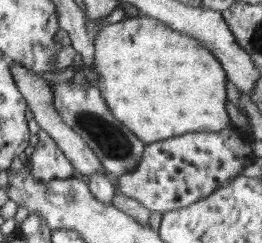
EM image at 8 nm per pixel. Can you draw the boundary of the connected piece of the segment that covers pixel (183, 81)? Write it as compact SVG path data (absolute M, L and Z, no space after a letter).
M136 16L125 18L117 24L107 24L94 32L95 47L95 73L97 73L96 86L101 91L101 96L105 99L109 110L113 116L121 121L133 134L139 137L146 145L152 142L164 141L165 139L181 136L191 132L223 132L231 124L229 114L227 114L227 98L225 98L225 82L229 82L226 77L225 68L221 68L218 57L209 49L202 45L199 39L193 38L185 33L178 32L171 28L167 23L150 16Z

